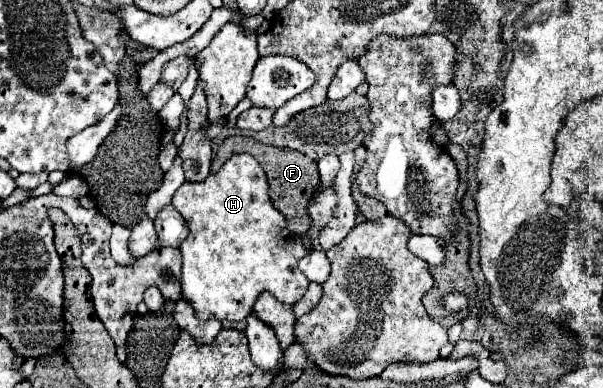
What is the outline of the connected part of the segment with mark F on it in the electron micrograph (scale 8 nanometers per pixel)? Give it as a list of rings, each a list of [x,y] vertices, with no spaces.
[[[234,135],[228,137],[216,151],[216,157],[212,159],[212,173],[216,173],[232,153],[252,153],[254,159],[262,165],[266,177],[268,177],[268,185],[270,185],[270,199],[274,203],[274,207],[286,217],[288,221],[288,229],[296,235],[302,235],[302,231],[306,231],[306,199],[310,199],[310,191],[314,191],[314,187],[320,183],[320,175],[316,169],[316,161],[312,161],[308,155],[288,149],[288,147],[274,147],[274,145],[266,145],[260,141],[254,141],[252,137],[246,135]]]

